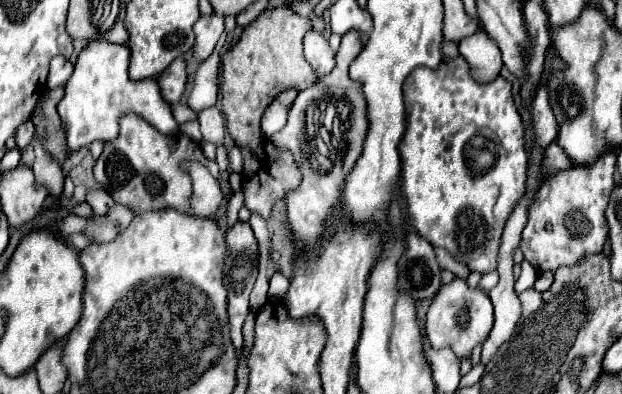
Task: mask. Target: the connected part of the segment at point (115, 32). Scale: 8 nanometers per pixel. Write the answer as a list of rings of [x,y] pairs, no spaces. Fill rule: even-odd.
[[[117,20],[115,28],[113,28],[111,32],[107,32],[103,38],[105,38],[105,40],[109,40],[111,44],[127,44],[127,30],[125,30],[123,22],[121,22],[121,20]]]

